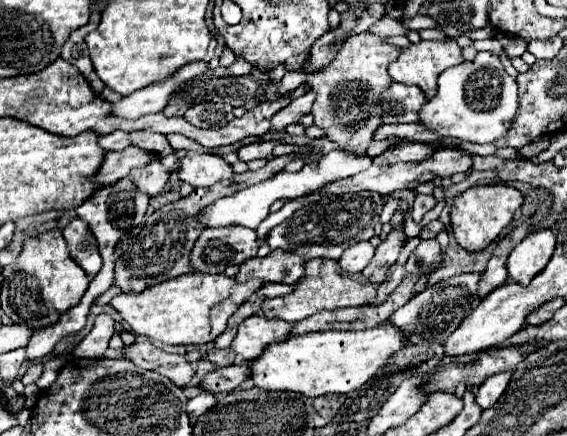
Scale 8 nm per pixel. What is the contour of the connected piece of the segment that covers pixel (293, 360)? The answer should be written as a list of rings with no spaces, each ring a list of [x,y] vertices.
[[[381,325],[365,331],[317,331],[291,335],[271,343],[251,361],[251,377],[255,387],[263,391],[293,391],[305,397],[321,397],[327,393],[351,393],[367,383],[385,361],[407,345],[407,337],[393,325]]]

